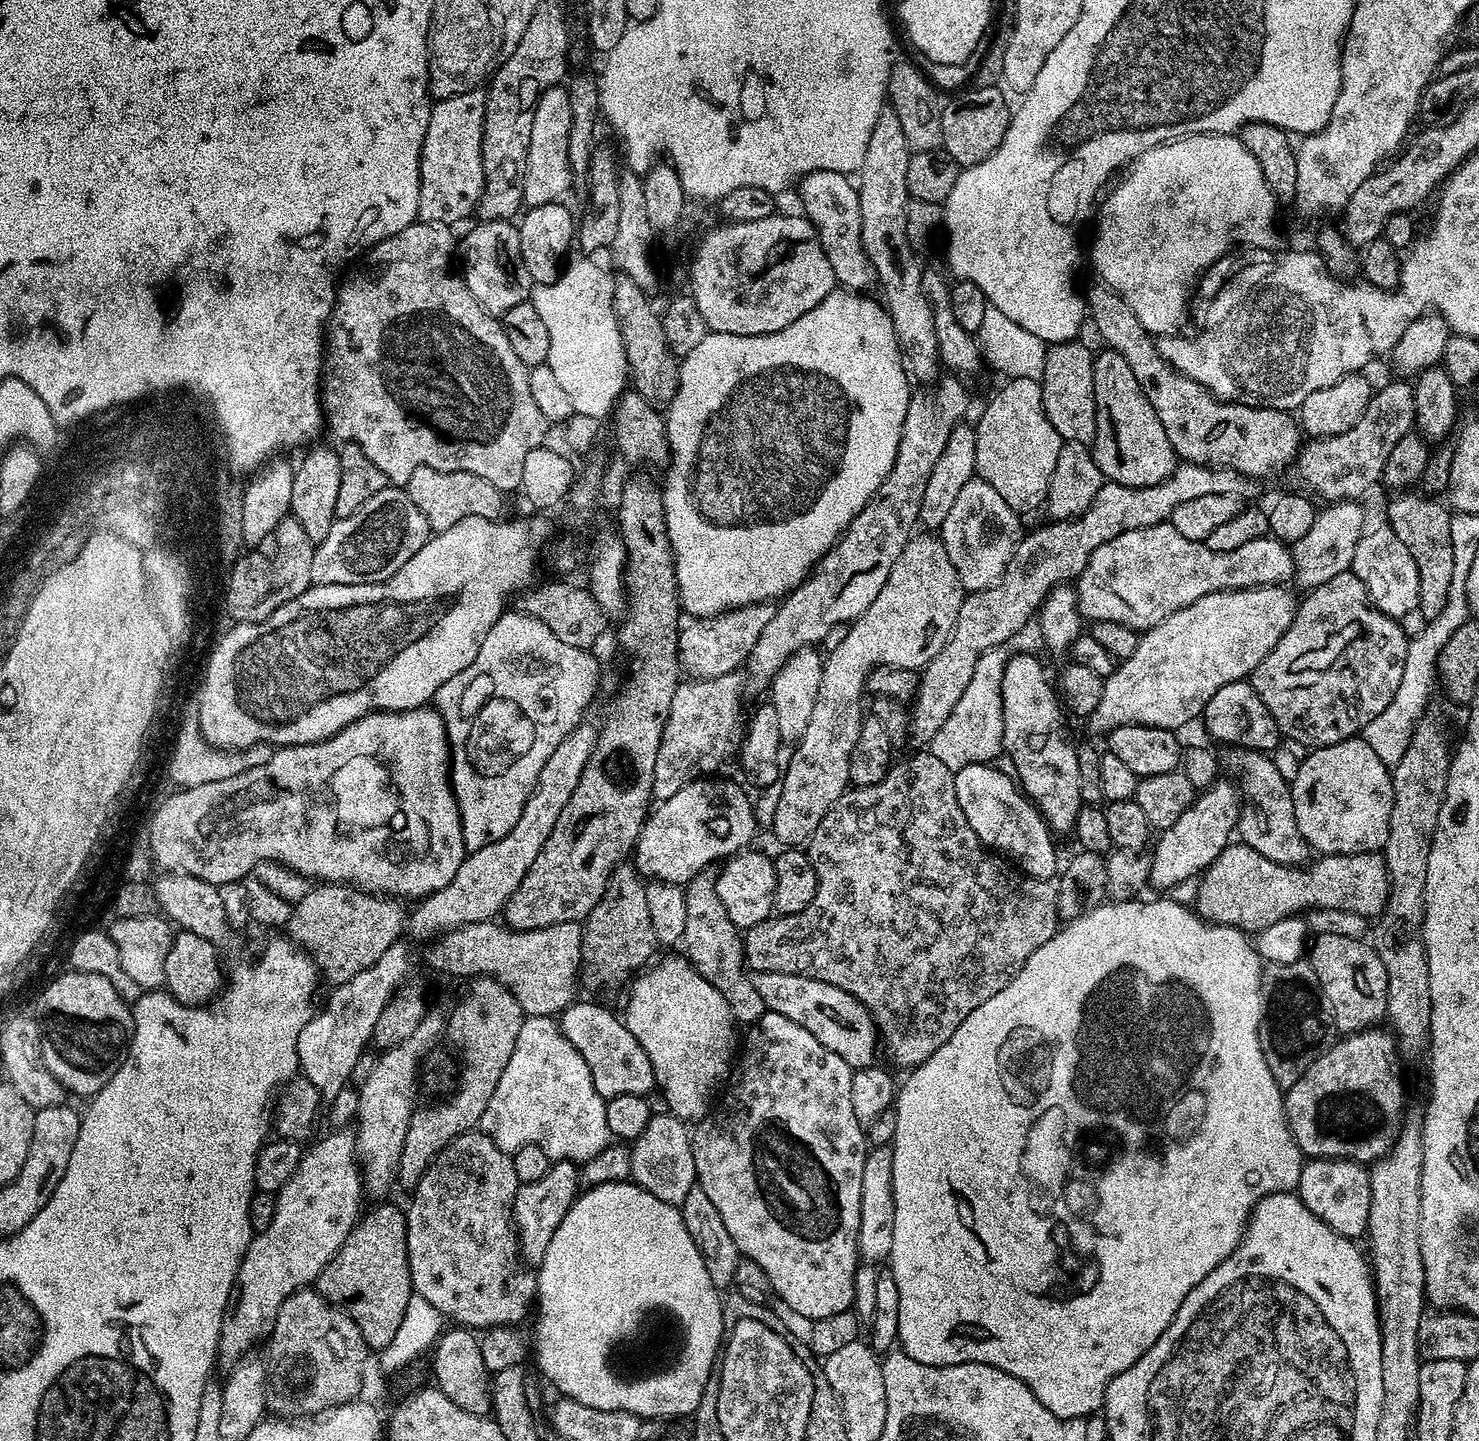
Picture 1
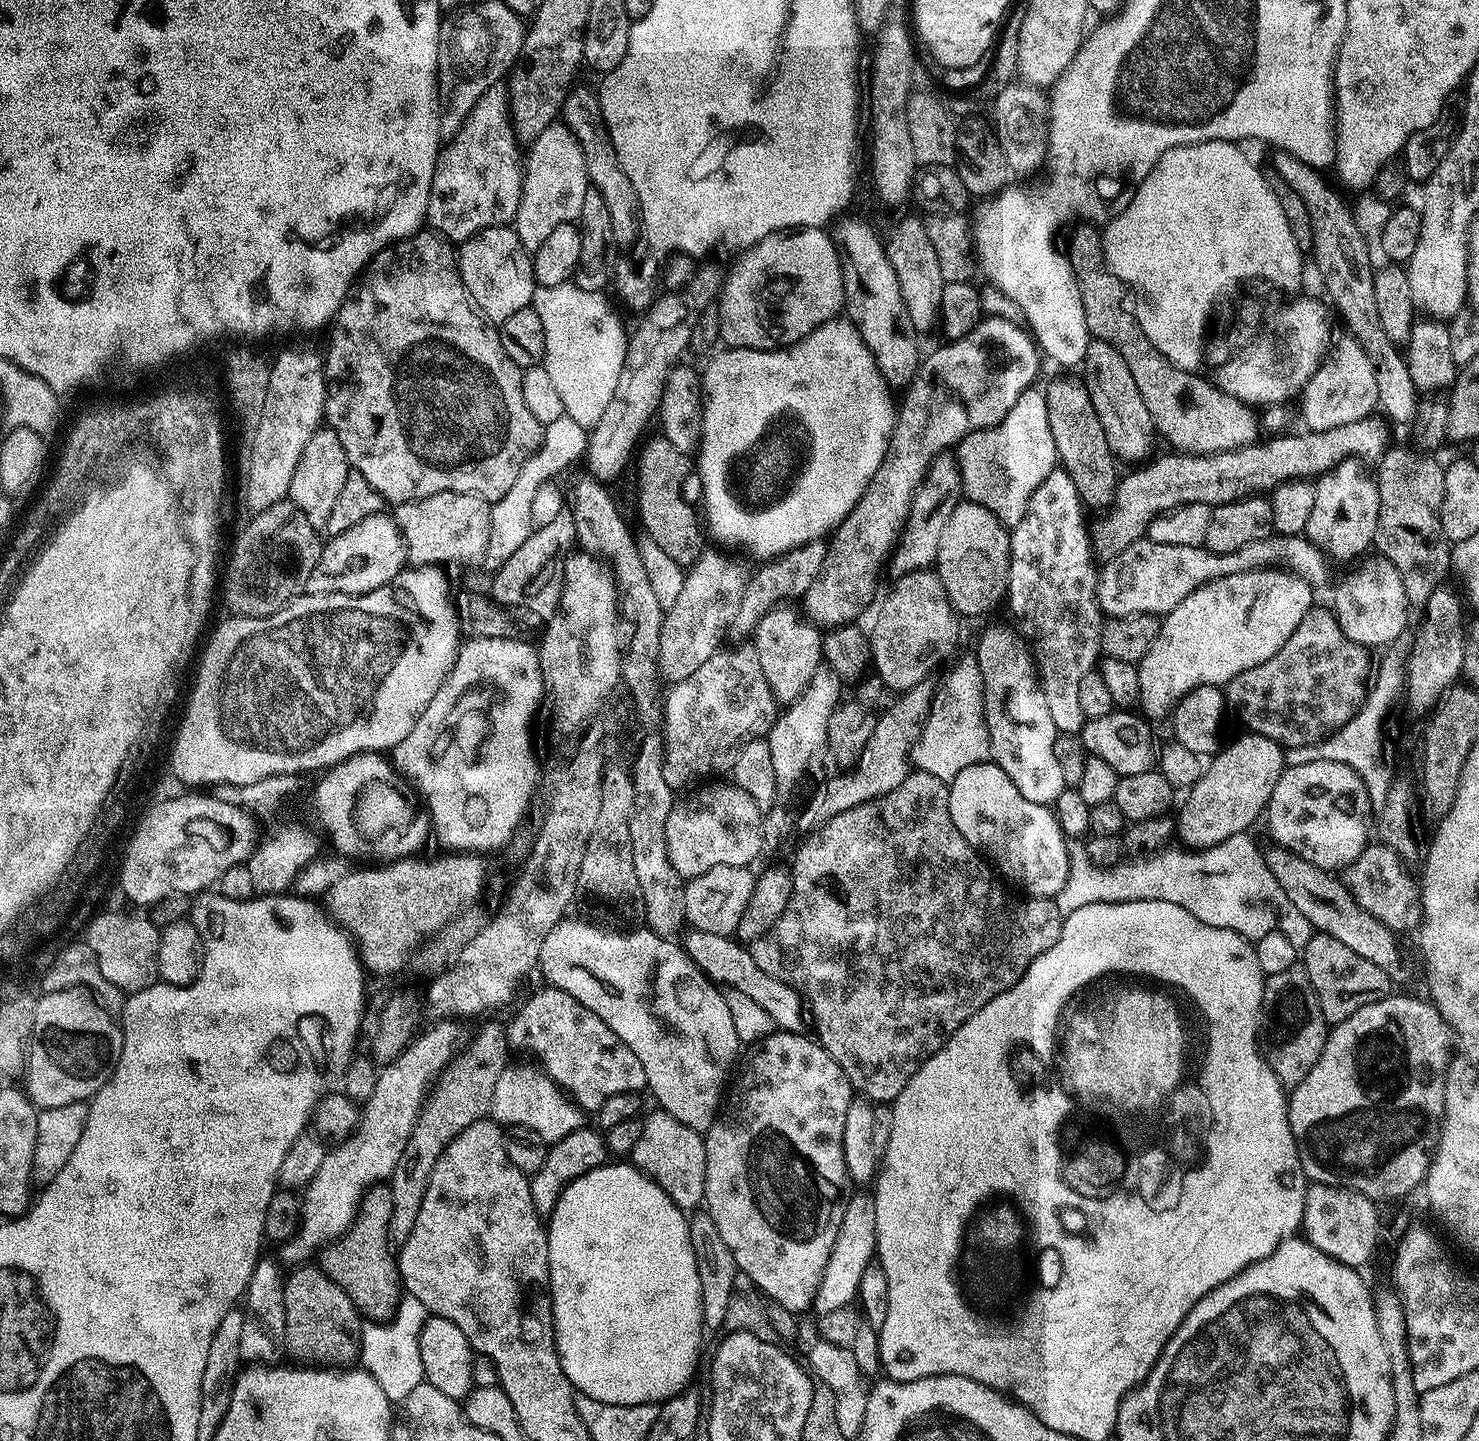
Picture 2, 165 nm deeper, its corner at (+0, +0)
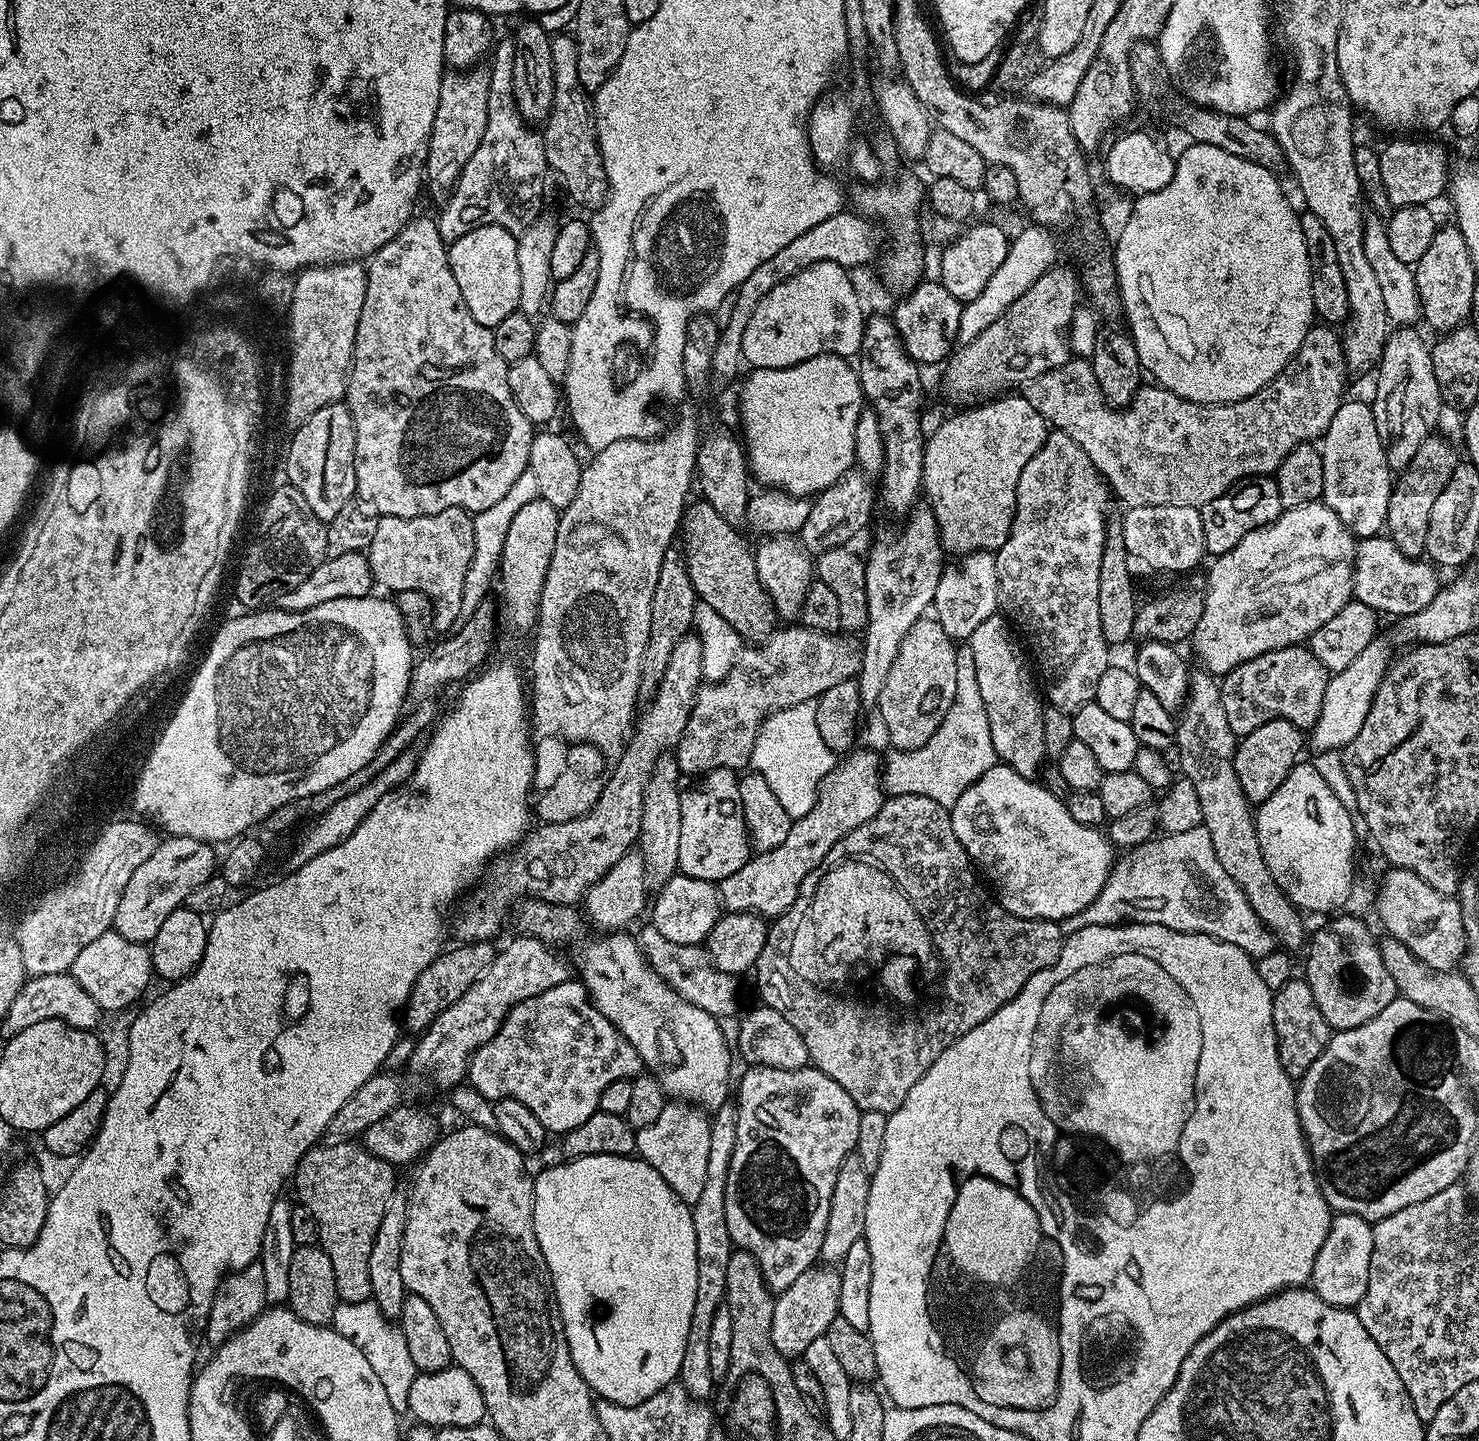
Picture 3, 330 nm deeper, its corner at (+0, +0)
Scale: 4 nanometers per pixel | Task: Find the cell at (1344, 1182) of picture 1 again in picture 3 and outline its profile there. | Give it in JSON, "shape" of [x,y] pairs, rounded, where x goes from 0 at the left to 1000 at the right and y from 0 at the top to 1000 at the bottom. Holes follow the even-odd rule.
{"shape":[[[907,841],[901,845],[901,850],[897,856],[897,862],[894,862],[894,867],[891,867],[891,873],[888,873],[888,881],[886,893],[895,902],[905,908],[916,908],[924,898],[924,892],[926,890],[926,873],[929,870],[929,856],[928,849],[922,847],[918,842]]]}

